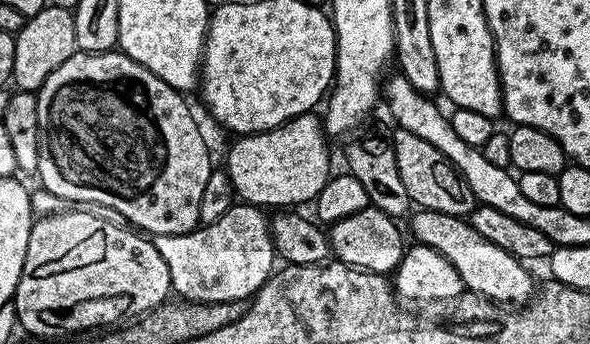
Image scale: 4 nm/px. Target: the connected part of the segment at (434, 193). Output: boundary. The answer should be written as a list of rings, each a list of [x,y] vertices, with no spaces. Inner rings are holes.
[[[397,128],[391,136],[396,165],[399,168],[400,177],[403,178],[404,189],[410,196],[412,203],[418,209],[426,208],[435,210],[439,214],[451,214],[462,218],[468,217],[473,209],[478,207],[475,194],[471,186],[453,167],[453,164],[431,142],[423,142],[423,138],[418,138],[416,134],[411,134],[407,130]]]

